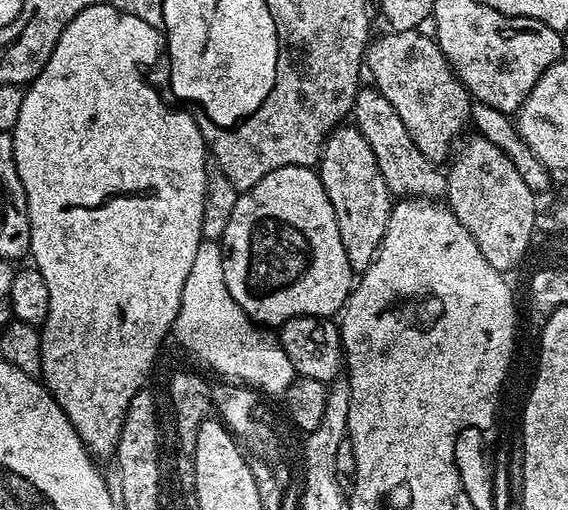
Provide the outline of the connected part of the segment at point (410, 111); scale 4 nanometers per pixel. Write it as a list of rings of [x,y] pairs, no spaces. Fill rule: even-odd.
[[[391,30],[385,31],[385,36],[380,36],[371,41],[366,49],[366,68],[372,71],[371,83],[379,90],[386,98],[386,102],[390,102],[390,106],[394,106],[394,110],[398,110],[398,118],[402,118],[402,126],[406,126],[406,130],[410,130],[410,138],[414,138],[414,146],[418,146],[418,150],[422,150],[422,154],[426,154],[426,158],[431,160],[433,164],[440,166],[451,157],[454,151],[454,145],[465,135],[466,129],[464,127],[468,124],[468,119],[472,116],[472,104],[474,105],[473,97],[470,95],[467,88],[460,82],[460,77],[452,71],[452,66],[448,59],[442,54],[440,45],[436,43],[435,39],[430,37],[423,37],[422,34],[415,30],[410,32],[394,32]]]

